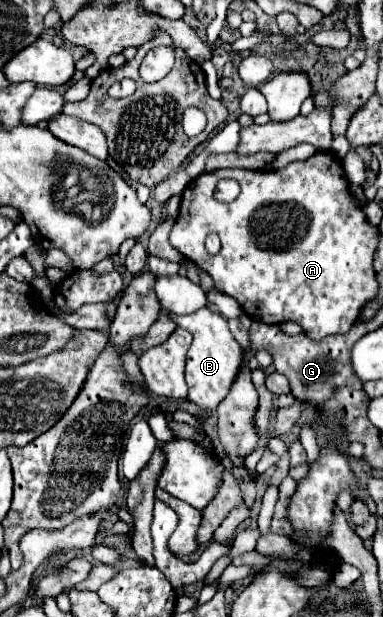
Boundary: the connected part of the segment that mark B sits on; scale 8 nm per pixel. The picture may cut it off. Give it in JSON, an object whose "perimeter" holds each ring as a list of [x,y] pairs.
{"perimeter":[[[207,306],[199,308],[193,314],[187,314],[187,316],[169,314],[169,318],[179,328],[193,334],[193,342],[187,352],[187,366],[185,366],[185,380],[189,384],[187,398],[203,410],[215,410],[215,406],[227,396],[227,390],[231,388],[231,384],[239,372],[243,350],[237,344],[237,340],[233,338],[233,334],[229,332],[227,320],[221,314],[209,310]]]}

